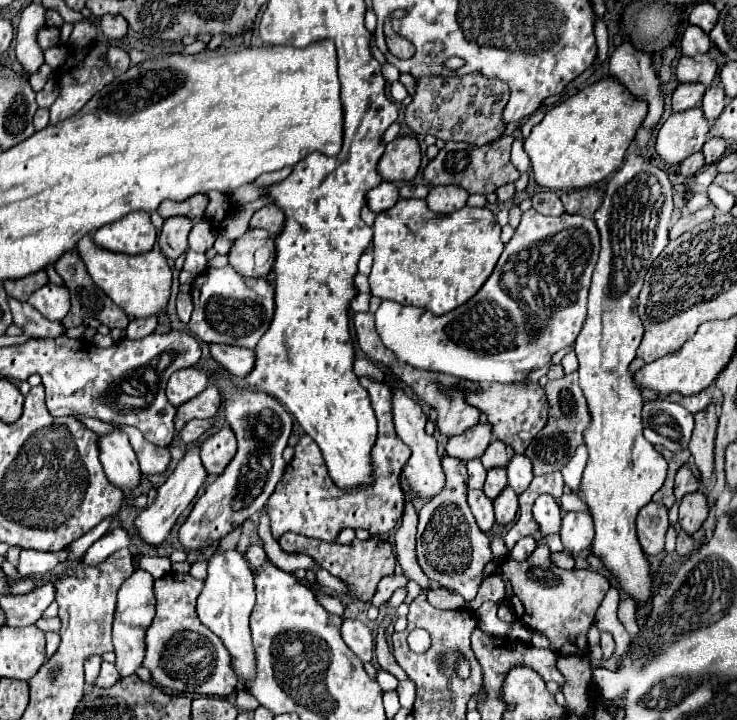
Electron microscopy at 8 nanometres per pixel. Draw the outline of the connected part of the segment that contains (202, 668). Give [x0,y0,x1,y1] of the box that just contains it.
[143,574,237,696]

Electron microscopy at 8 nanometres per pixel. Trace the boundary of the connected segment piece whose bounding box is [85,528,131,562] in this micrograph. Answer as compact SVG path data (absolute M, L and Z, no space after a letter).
M113 528L107 536L99 538L85 554L85 562L103 562L103 558L111 556L113 552L127 548L131 542L129 534L123 528Z

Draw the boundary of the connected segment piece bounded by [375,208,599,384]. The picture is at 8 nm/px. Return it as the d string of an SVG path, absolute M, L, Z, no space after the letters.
M531 208L523 214L521 224L509 244L505 244L493 274L467 304L447 312L445 316L435 316L423 308L383 300L375 312L375 326L385 348L389 348L401 362L409 366L451 374L477 384L519 382L525 380L525 374L545 366L555 352L575 342L585 322L587 292L597 256L599 232L591 218L571 214L553 218Z

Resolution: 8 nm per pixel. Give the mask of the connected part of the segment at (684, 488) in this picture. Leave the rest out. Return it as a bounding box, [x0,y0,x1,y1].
[675,466,699,500]

